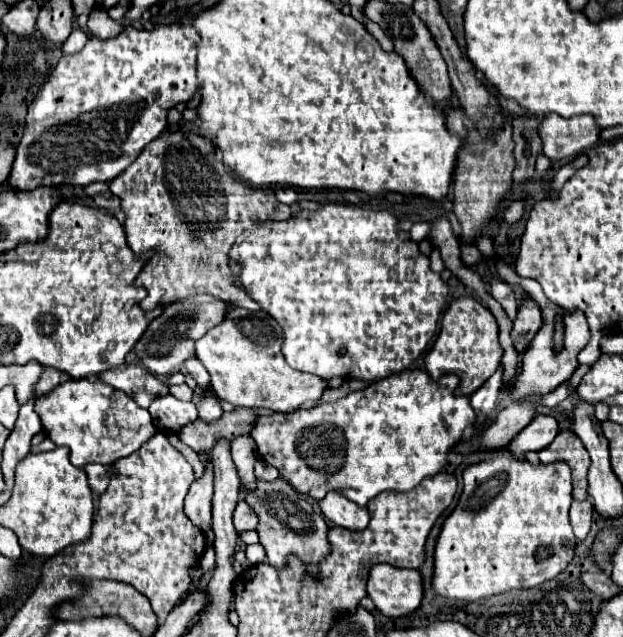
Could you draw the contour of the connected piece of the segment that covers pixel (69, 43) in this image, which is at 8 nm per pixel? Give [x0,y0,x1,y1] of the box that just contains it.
[62,28,88,54]

